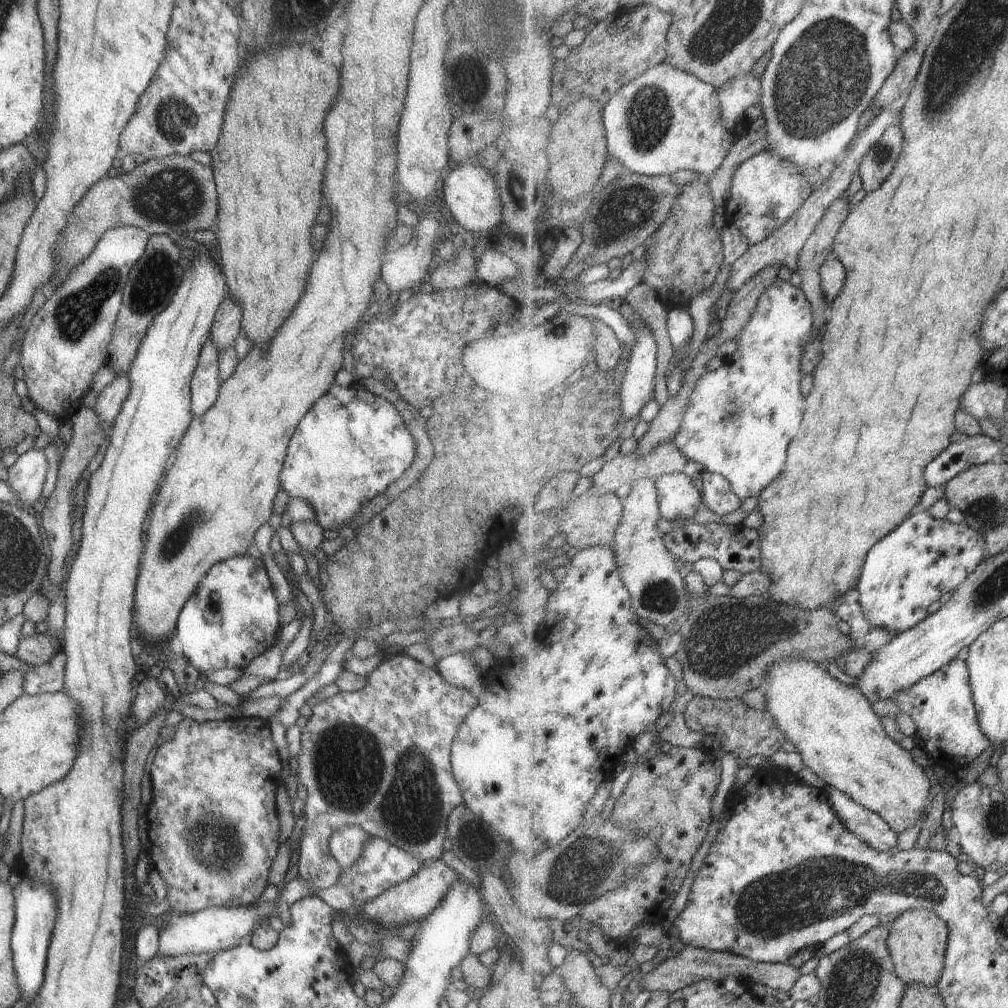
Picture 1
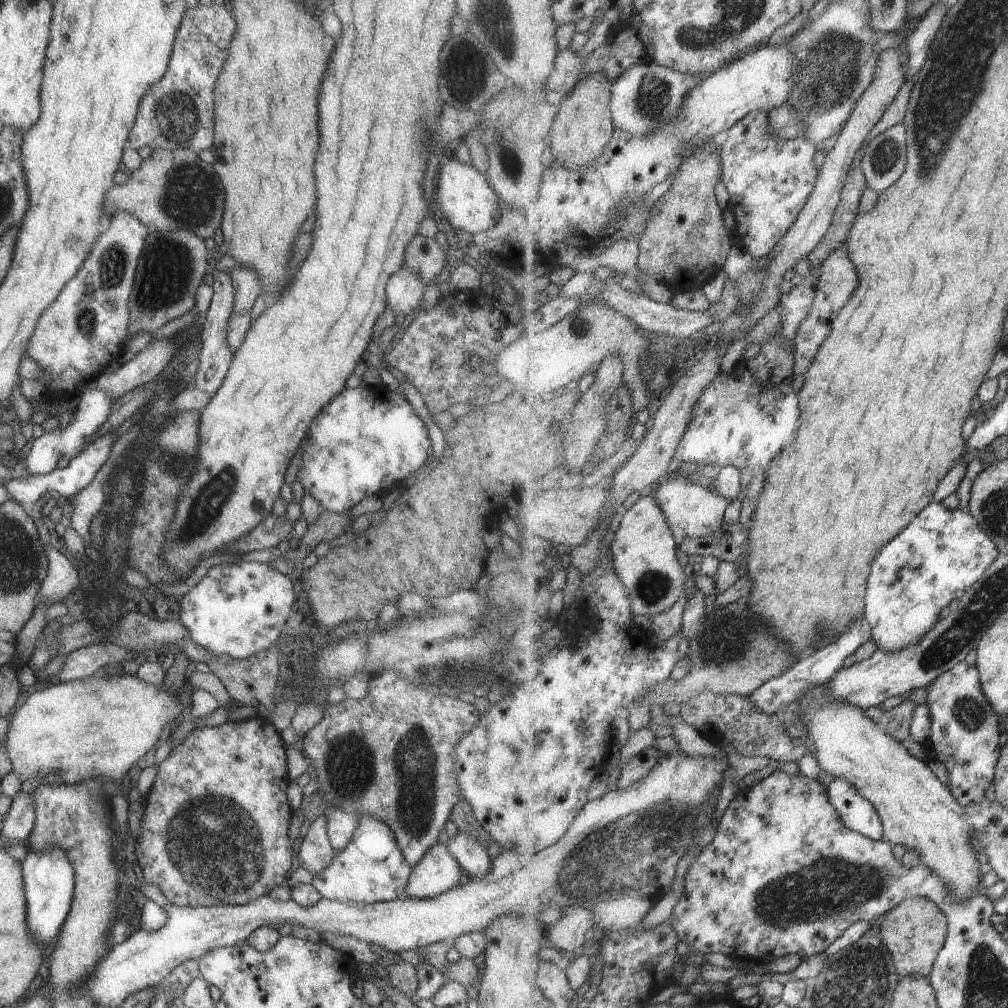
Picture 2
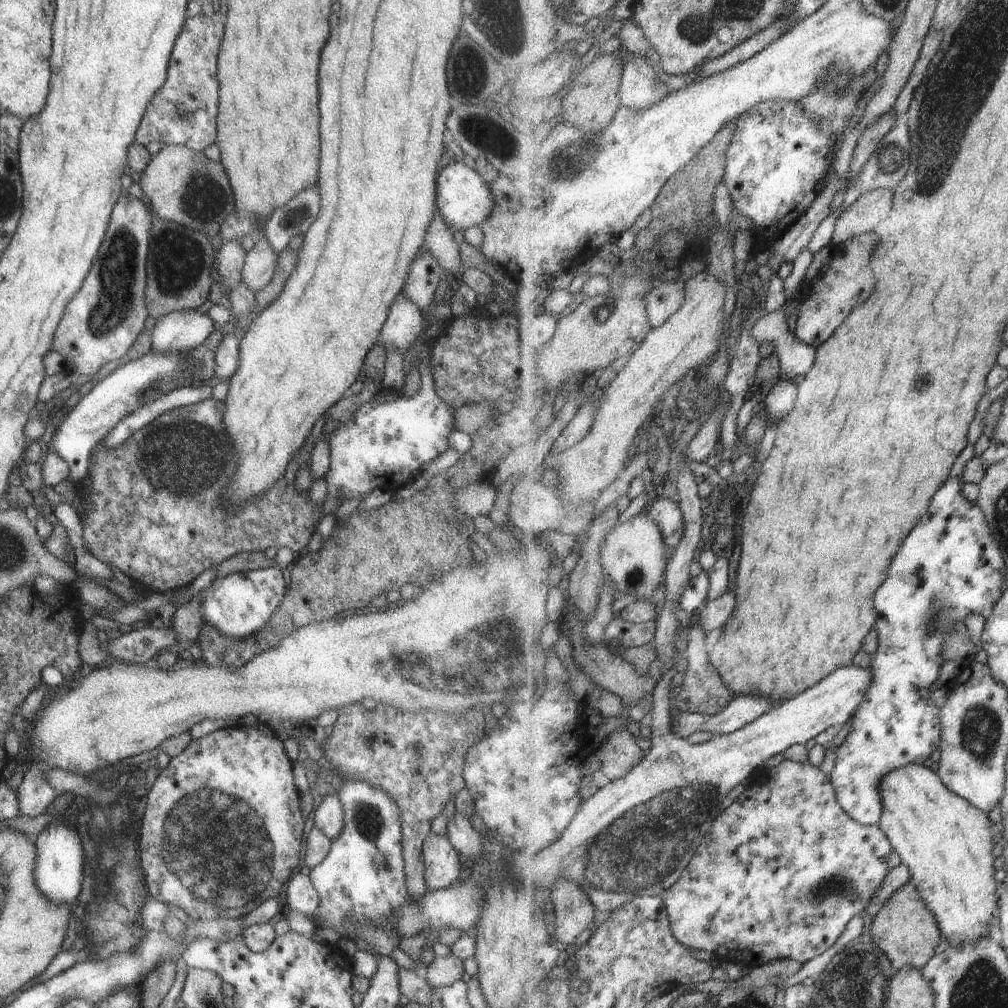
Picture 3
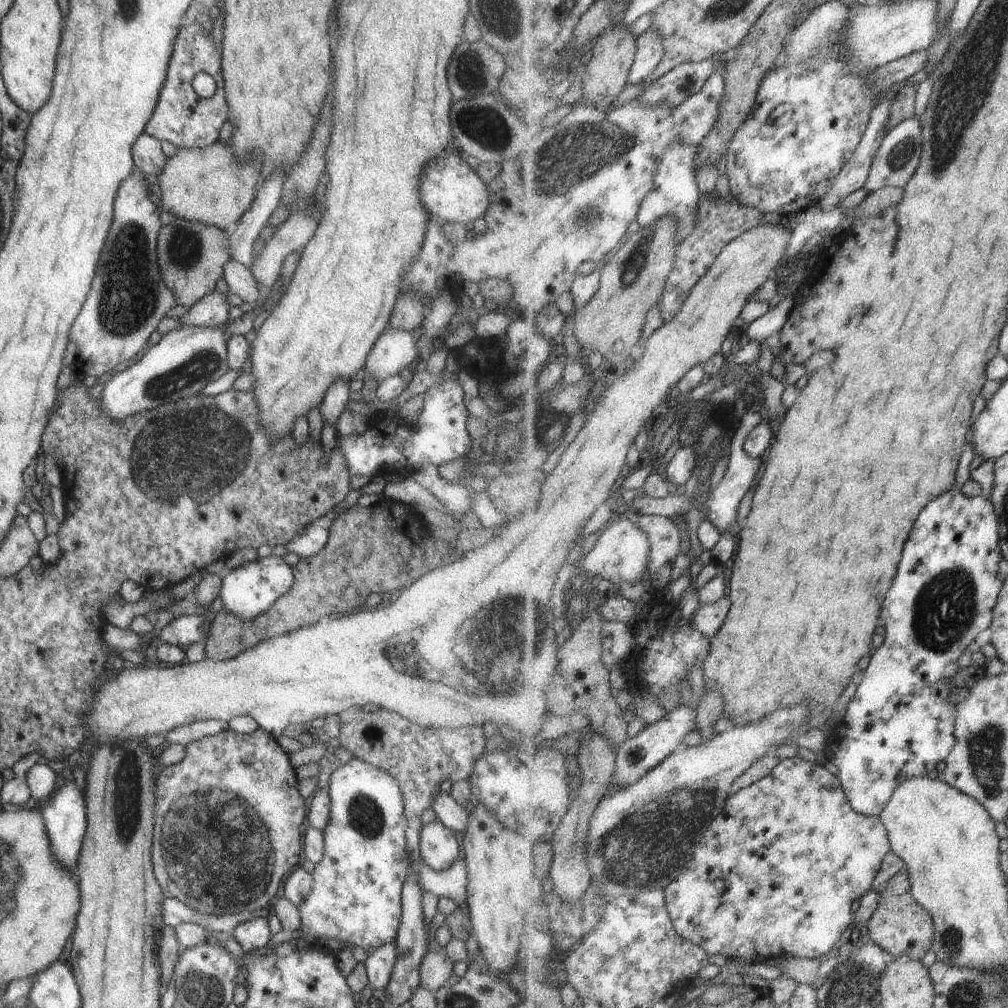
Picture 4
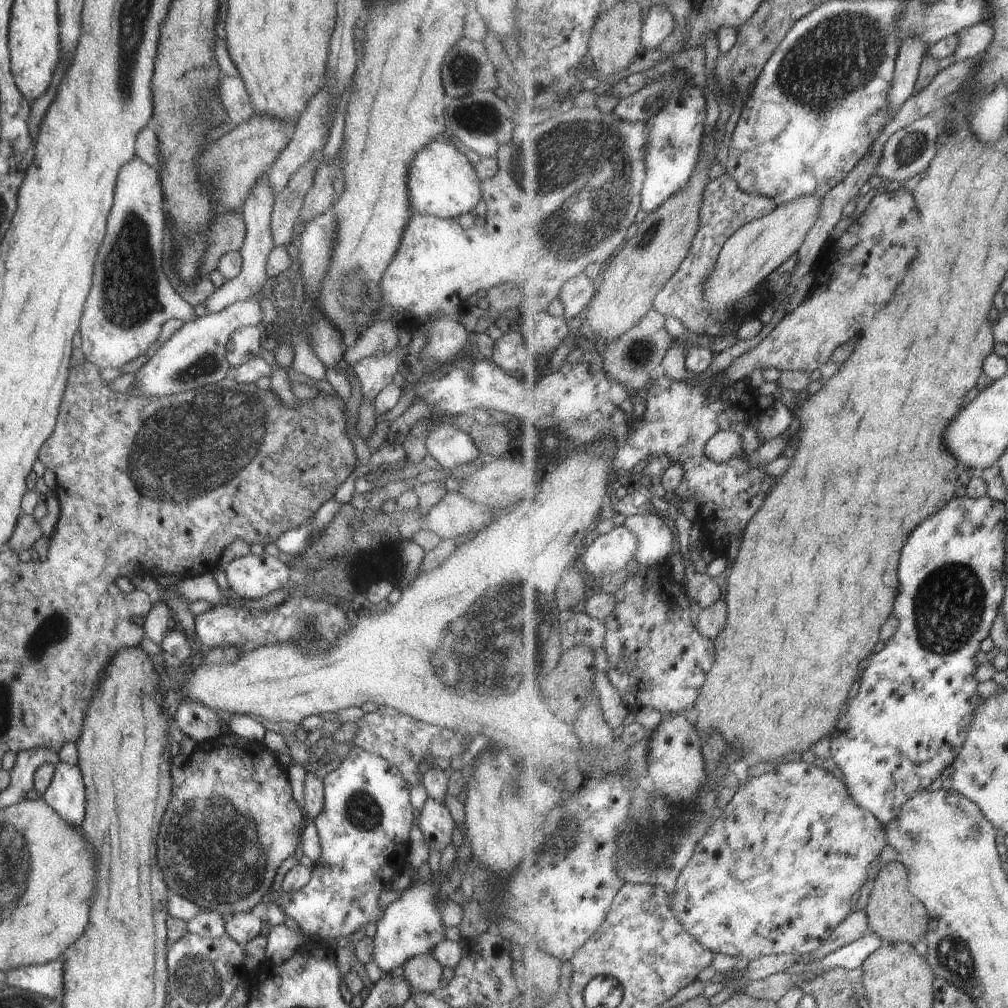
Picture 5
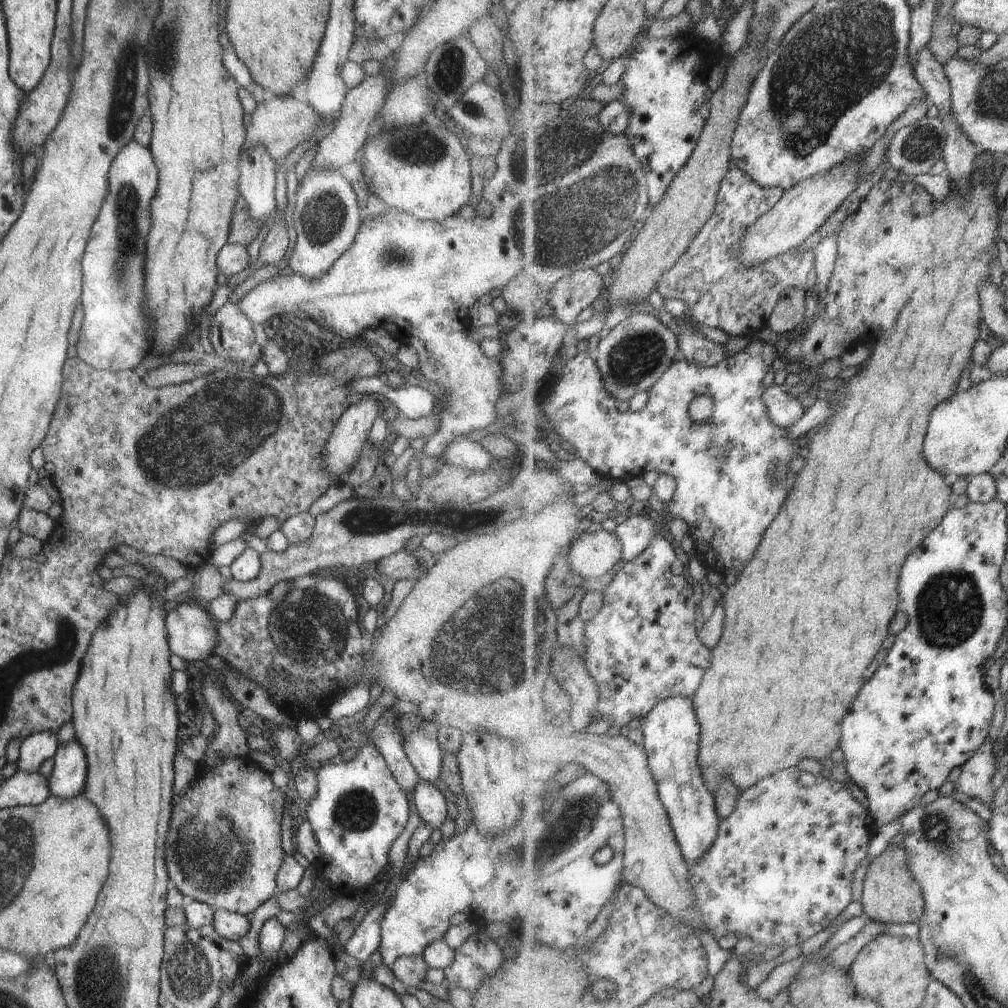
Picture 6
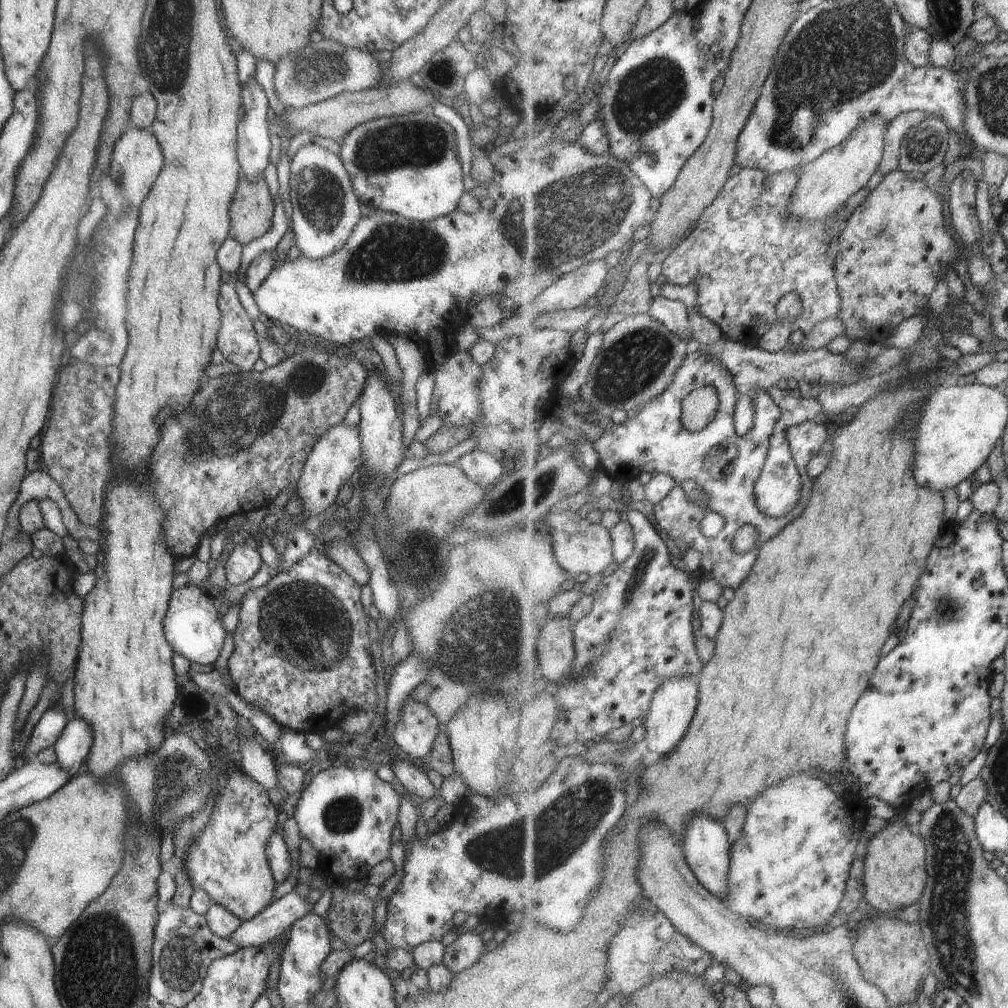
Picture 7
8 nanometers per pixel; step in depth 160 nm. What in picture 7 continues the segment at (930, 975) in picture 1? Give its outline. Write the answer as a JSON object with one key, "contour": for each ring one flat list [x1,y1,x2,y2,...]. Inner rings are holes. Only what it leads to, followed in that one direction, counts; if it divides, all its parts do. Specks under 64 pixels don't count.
{"contour":[[903,820,888,823,874,834,867,845,864,862,864,888,867,902,881,914,895,914,905,906,921,902,928,881,926,843,909,830]]}

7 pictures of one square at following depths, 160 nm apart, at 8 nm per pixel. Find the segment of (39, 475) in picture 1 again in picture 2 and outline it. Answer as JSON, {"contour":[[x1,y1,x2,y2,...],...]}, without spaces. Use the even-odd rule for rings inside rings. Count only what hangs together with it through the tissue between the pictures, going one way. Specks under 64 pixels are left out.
{"contour":[[90,386,81,389,80,393,78,405,73,410,68,424,64,428,55,427,51,432,43,432,26,447,21,459,26,465,27,475,40,475,53,470,59,456,65,455,69,459,76,457,90,443,99,426,105,422,114,401,108,392]]}

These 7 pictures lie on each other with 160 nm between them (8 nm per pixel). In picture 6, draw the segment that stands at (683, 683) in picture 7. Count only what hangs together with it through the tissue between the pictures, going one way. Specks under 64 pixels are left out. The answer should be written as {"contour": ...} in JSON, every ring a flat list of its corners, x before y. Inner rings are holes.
{"contour":[[674,696,662,700,644,719,643,749,658,782,658,791,670,815,670,821,686,862,694,867,719,838,722,819,714,793,709,790,699,766,702,726,691,697]]}

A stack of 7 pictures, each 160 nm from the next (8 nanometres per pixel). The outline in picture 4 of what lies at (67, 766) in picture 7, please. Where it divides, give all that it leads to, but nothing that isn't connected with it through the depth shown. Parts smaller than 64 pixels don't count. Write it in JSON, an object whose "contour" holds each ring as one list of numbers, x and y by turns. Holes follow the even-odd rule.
{"contour":[[65,780,59,788,55,788,45,801,40,803,38,809,42,814,56,863,63,866,64,869,75,868,75,856,78,858,87,820,86,801,82,790,77,788,74,781]]}

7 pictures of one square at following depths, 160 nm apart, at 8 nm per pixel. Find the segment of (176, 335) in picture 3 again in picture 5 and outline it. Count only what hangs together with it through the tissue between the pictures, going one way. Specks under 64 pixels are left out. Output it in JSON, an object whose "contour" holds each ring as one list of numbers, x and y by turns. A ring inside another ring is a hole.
{"contour":[[264,172,253,183,253,186,249,189,244,203,240,208,242,219,246,226,246,233,239,250,242,258,239,274,231,280,225,281,221,287,215,288,214,293,204,300,209,313,222,311,223,308,233,304,235,301,249,299,255,292,259,292,263,284,265,284,267,275,265,274,264,266,269,252,271,252,274,247,270,232,270,215,273,204,273,190,271,190,271,186,269,186,267,172]]}

